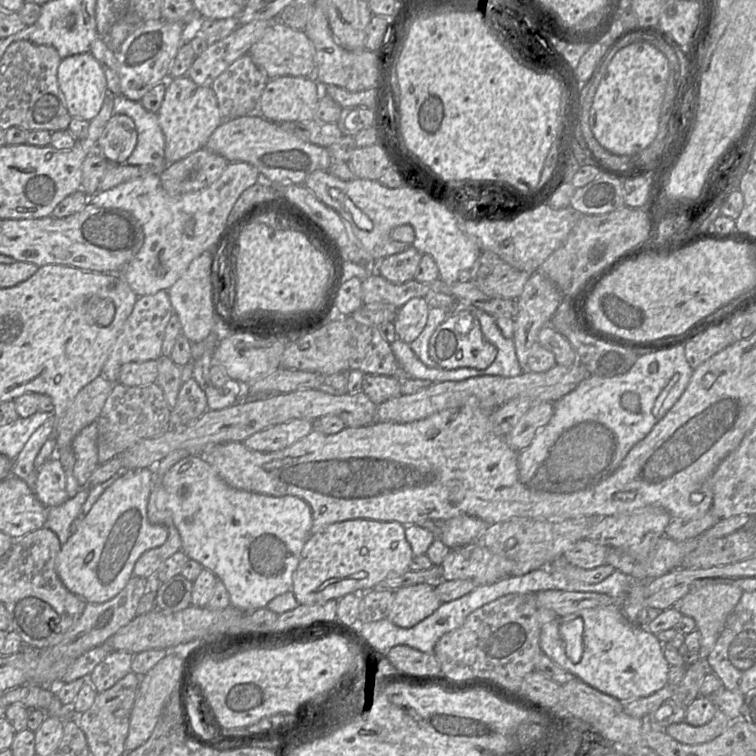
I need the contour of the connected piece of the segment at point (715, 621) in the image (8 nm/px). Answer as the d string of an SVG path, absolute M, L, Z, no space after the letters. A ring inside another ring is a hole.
M726 583L706 584L683 596L673 607L693 618L700 632L701 659L706 659L723 630L743 590Z

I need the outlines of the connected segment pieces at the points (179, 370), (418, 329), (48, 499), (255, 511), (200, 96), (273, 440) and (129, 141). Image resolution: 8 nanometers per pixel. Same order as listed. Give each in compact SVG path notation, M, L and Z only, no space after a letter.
M160 356L157 359L158 376L156 383L162 388L167 404L174 408L179 389L183 382L192 377L193 362L184 367L177 366L170 357Z
M412 298L398 309L394 320L397 338L410 344L423 331L430 307L424 298Z
M53 458L41 468L33 491L45 507L60 506L69 499L66 475L58 458Z
M189 455L178 461L163 475L161 485L168 493L167 510L171 512L173 523L180 534L181 550L189 559L195 560L204 569L213 572L225 585L231 606L244 612L253 612L266 607L275 597L292 590L293 573L298 566L301 551L310 535L313 524L312 510L306 501L292 495L276 497L233 488L219 476L217 470L201 455Z
M187 76L166 81L166 92L157 117L165 137L164 157L167 165L204 148L211 134L223 121L211 86L199 86Z
M292 419L256 432L243 441L255 451L275 452L283 450L307 436L313 430L313 421Z
M113 114L97 140L99 152L112 164L125 164L136 144L135 124L123 114Z

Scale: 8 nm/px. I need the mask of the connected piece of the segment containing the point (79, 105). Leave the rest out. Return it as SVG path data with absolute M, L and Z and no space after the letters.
M82 53L61 60L57 80L72 118L90 122L100 112L107 97L107 81L99 62Z

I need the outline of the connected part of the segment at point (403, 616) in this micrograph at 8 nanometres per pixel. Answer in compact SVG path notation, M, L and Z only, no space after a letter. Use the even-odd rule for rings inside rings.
M430 584L402 587L394 592L387 619L398 627L411 628L430 616L441 604L435 587Z

